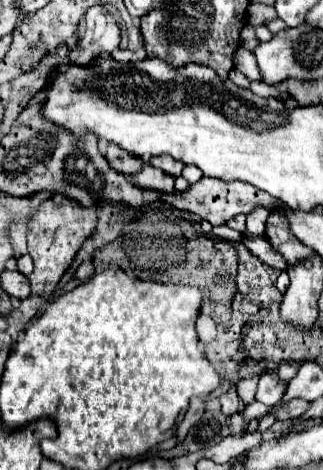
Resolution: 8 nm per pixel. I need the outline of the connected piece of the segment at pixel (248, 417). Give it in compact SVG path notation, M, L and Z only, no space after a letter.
M254 400L251 404L245 407L244 410L244 425L241 435L247 433L248 424L252 419L260 419L267 413L267 407L263 403Z

